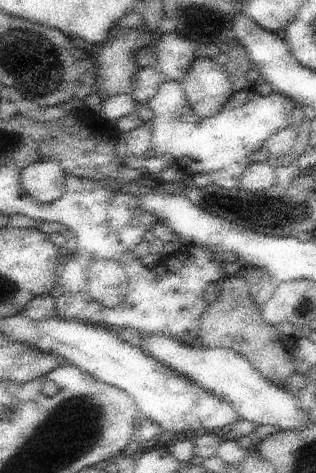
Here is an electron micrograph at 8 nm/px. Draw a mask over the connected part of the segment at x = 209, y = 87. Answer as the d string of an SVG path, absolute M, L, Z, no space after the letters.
M195 58L182 86L187 105L202 118L216 116L235 91L223 64L211 58Z

